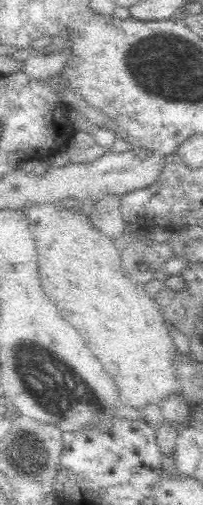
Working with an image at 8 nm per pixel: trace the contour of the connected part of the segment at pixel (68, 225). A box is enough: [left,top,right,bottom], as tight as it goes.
[17,199,177,409]

